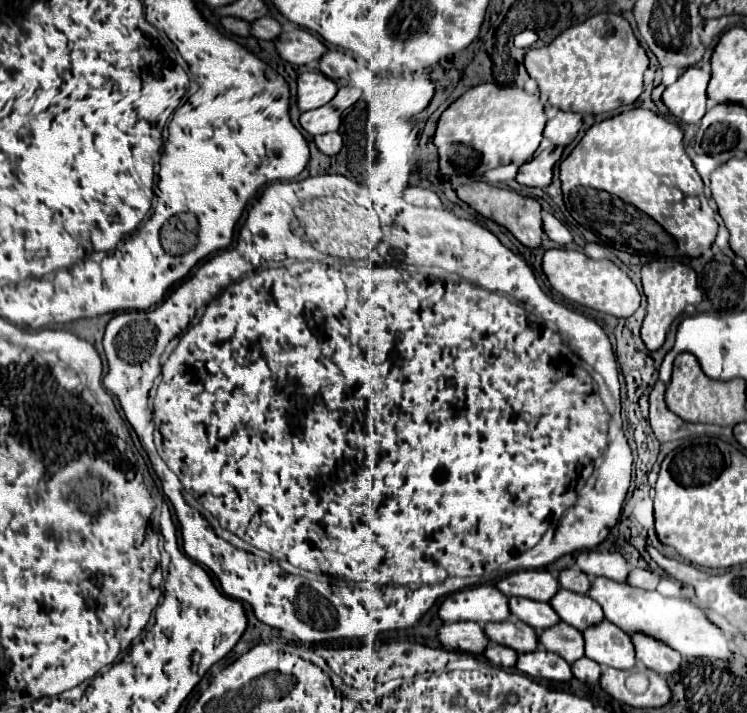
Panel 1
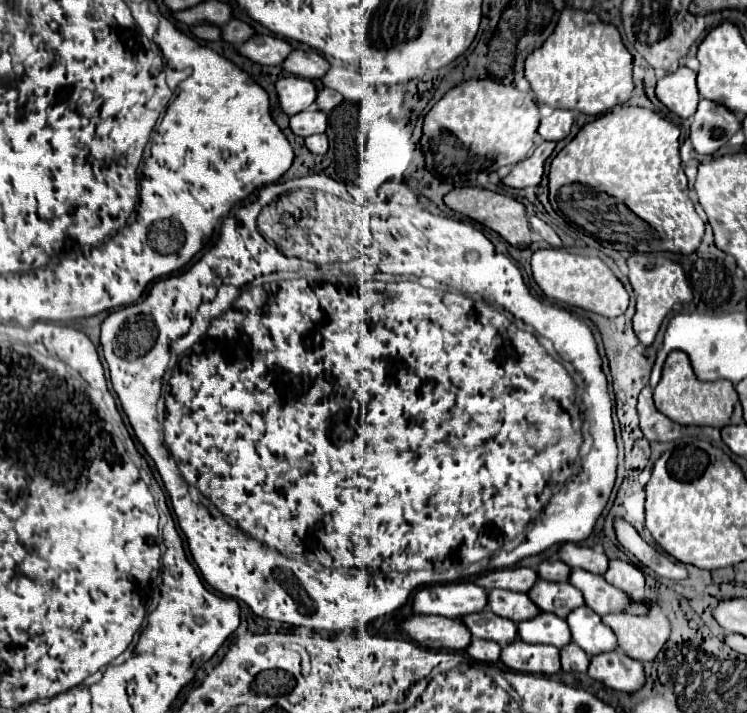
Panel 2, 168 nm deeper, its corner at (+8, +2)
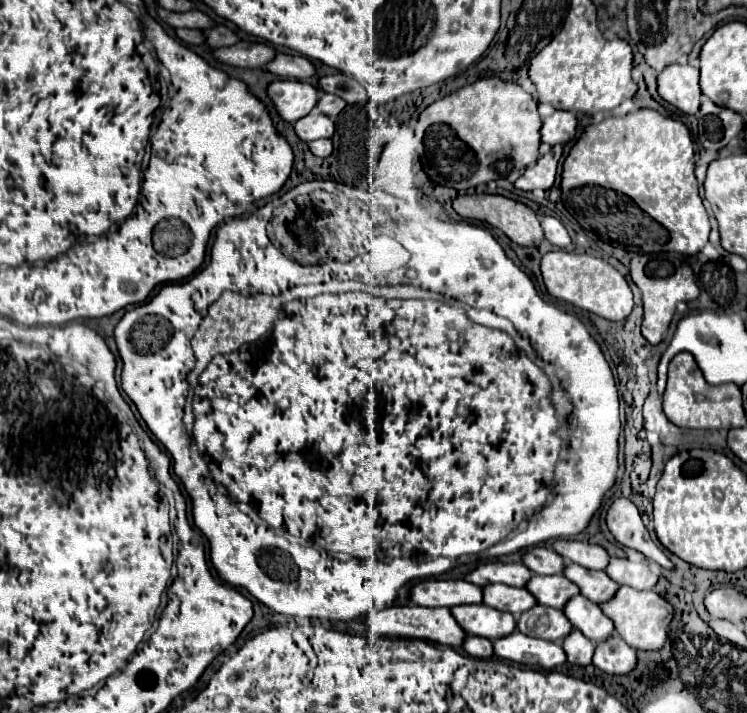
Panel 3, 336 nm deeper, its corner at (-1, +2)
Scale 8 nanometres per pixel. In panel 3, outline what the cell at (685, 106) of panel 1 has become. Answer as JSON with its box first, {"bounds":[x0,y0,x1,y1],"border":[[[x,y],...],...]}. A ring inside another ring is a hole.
{"bounds":[658,64,702,114],"border":[[[670,64],[658,74],[658,94],[684,114],[696,114],[702,98],[702,90],[698,86],[698,68],[688,64]]]}

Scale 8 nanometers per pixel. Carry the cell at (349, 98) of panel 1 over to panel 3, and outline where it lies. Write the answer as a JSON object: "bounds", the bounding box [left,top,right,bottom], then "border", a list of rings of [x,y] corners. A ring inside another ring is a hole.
{"bounds":[318,94,346,118],"border":[[[322,94],[322,98],[318,100],[318,110],[330,118],[336,118],[344,106],[346,102],[336,94]]]}

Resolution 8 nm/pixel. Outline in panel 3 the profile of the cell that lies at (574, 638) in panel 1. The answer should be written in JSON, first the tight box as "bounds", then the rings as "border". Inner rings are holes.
{"bounds":[518,606,574,642],"border":[[[536,606],[518,618],[518,630],[526,636],[562,642],[574,628],[562,610]]]}

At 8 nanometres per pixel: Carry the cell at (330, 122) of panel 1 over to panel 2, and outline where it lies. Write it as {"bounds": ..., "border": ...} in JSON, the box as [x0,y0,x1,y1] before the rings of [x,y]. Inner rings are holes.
{"bounds":[291,108,327,138],"border":[[[309,108],[291,116],[291,130],[301,138],[307,138],[311,134],[321,134],[325,132],[325,128],[327,128],[327,114],[323,114],[317,108]]]}

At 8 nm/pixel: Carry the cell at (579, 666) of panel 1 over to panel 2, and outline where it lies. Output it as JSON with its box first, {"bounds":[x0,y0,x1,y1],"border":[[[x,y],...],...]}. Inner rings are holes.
{"bounds":[561,642,589,672],"border":[[[569,642],[561,648],[561,666],[565,672],[587,672],[589,656],[575,642]]]}

